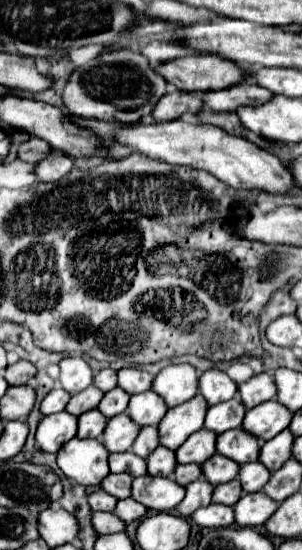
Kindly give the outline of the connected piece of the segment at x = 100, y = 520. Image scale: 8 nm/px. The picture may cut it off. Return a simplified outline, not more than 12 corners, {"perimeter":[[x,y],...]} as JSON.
{"perimeter":[[95,512],[99,534],[123,532],[127,524],[115,514]]}

